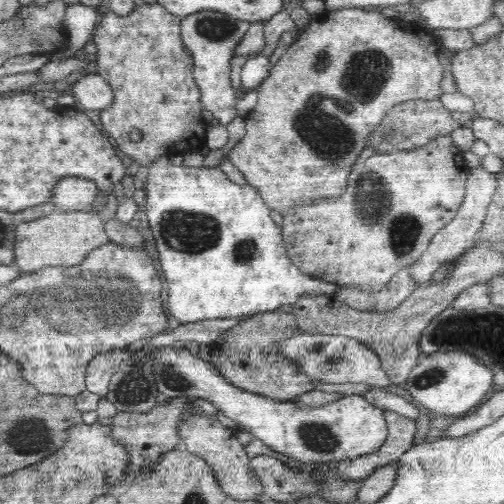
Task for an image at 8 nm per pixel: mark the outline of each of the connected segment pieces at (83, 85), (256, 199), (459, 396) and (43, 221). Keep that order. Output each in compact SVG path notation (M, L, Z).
M98 73L88 74L73 84L72 92L75 100L88 110L105 110L115 100L112 88Z
M162 156L156 159L149 167L145 168L142 173L146 181L146 197L144 198L144 215L150 221L151 234L155 238L155 244L158 252L160 266L162 266L162 277L168 284L168 293L164 295L164 303L168 306L172 316L181 324L195 323L199 320L224 319L224 318L246 318L264 312L274 312L279 310L280 306L292 306L300 296L333 296L339 290L339 285L330 284L317 278L312 278L292 263L283 241L282 229L272 221L270 217L271 210L262 200L256 187L247 183L242 185L230 180L227 174L218 167L190 167L184 165L174 165L169 156Z
M442 352L422 356L406 380L406 390L428 410L440 414L462 414L481 405L493 391L492 369L484 367L473 354Z
M82 211L57 212L51 216L25 221L15 230L15 264L22 274L54 266L70 268L80 264L89 252L109 241L98 213Z

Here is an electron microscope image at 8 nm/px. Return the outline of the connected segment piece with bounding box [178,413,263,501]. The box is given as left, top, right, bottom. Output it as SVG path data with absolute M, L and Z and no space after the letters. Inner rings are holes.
M205 413L190 415L178 427L182 447L189 453L203 458L212 469L221 489L238 501L259 500L263 495L263 486L257 474L252 470L251 458L245 447L236 438L237 433L230 427L222 425L214 416Z

